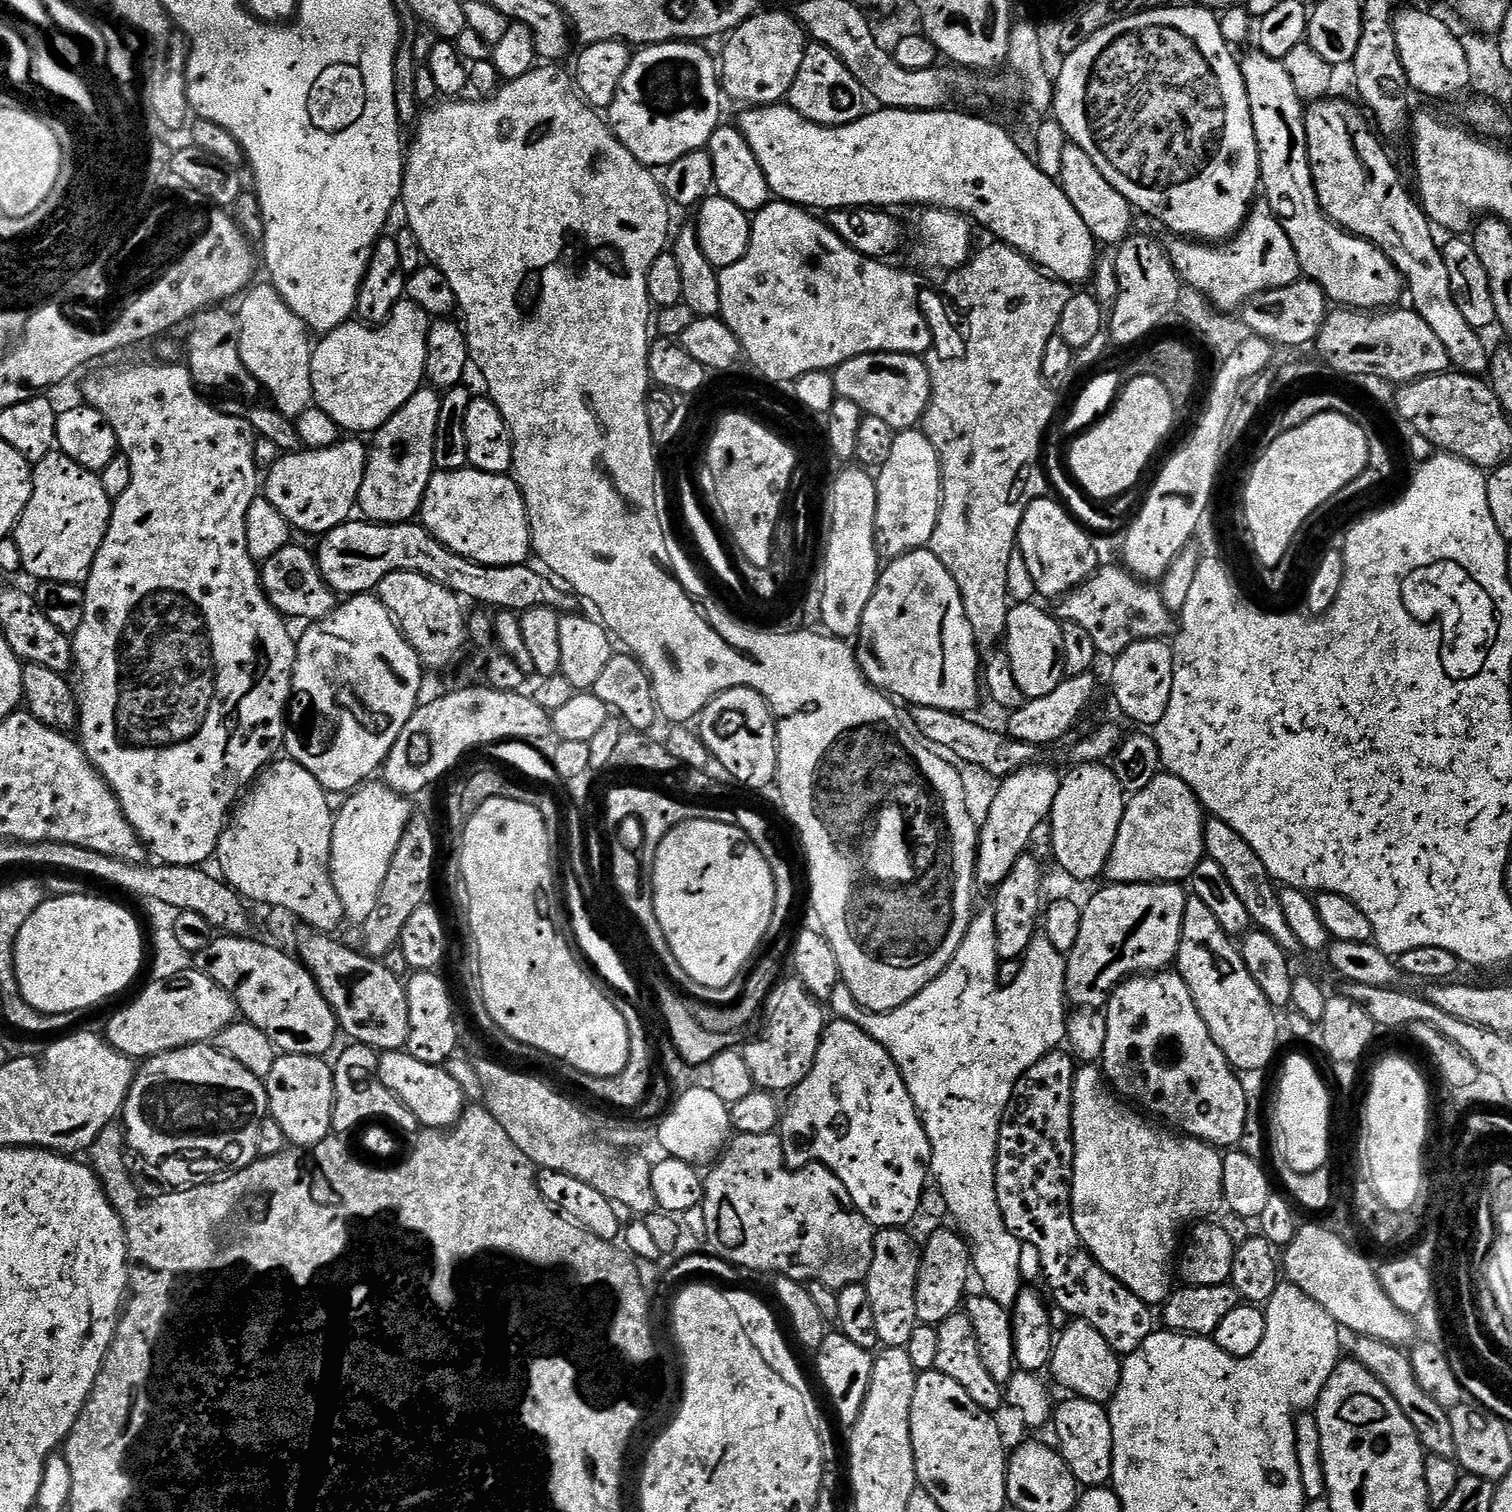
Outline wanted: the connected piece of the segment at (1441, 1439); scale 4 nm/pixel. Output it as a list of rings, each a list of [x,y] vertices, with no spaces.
[[[1356,1336],[1353,1341],[1351,1355],[1359,1360],[1362,1366],[1366,1366],[1366,1370],[1370,1370],[1370,1374],[1374,1374],[1374,1378],[1378,1378],[1382,1386],[1386,1386],[1386,1390],[1390,1390],[1390,1398],[1394,1398],[1402,1414],[1410,1418],[1410,1426],[1414,1426],[1425,1453],[1455,1460],[1454,1430],[1450,1427],[1448,1409],[1438,1406],[1438,1402],[1434,1402],[1434,1398],[1430,1398],[1426,1390],[1422,1390],[1418,1378],[1414,1378],[1411,1355],[1404,1348],[1395,1348],[1393,1344],[1387,1344],[1378,1338]]]

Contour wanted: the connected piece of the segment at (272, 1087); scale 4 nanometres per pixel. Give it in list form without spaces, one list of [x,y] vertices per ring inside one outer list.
[[[277,1055],[266,1081],[268,1110],[281,1126],[289,1145],[300,1150],[310,1150],[318,1142],[329,1139],[334,1114],[332,1070],[333,1065],[323,1056]]]

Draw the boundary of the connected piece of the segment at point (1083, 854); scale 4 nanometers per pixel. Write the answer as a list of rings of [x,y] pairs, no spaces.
[[[1078,764],[1071,770],[1063,773],[1058,798],[1054,798],[1050,817],[1052,852],[1066,875],[1076,880],[1092,880],[1095,876],[1103,877],[1110,850],[1114,850],[1126,793],[1111,767],[1104,764]]]

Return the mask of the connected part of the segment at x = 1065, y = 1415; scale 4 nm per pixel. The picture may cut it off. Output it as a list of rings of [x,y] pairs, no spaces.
[[[1079,1398],[1064,1399],[1068,1400],[1062,1401],[1060,1405],[1057,1403],[1054,1408],[1055,1443],[1060,1457],[1066,1466],[1070,1466],[1070,1474],[1074,1474],[1076,1483],[1085,1489],[1107,1485],[1112,1479],[1114,1462],[1114,1434],[1110,1430],[1107,1407]]]

